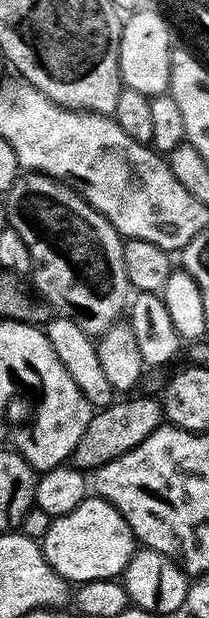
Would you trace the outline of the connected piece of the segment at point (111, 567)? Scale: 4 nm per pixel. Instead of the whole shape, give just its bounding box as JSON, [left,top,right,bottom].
[41,496,137,584]

